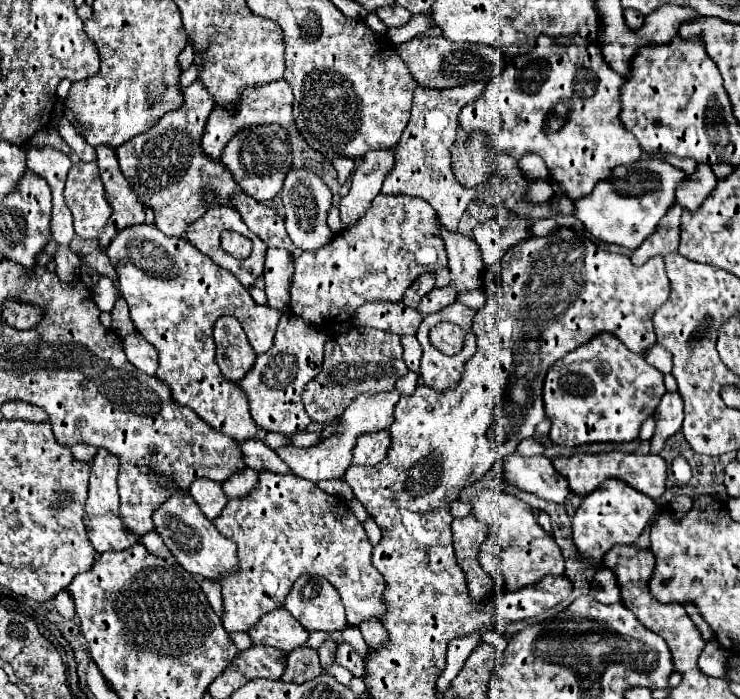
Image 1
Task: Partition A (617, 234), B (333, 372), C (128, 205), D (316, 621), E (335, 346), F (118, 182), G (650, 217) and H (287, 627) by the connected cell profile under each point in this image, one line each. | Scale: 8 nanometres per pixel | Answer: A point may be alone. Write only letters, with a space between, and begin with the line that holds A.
A G
B E
C F
D
H

